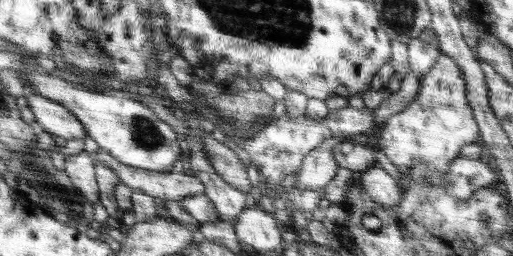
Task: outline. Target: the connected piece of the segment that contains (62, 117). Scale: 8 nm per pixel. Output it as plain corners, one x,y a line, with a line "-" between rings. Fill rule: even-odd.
33,93
27,94
25,98
34,121
47,133
65,140
87,137
83,124
64,105

